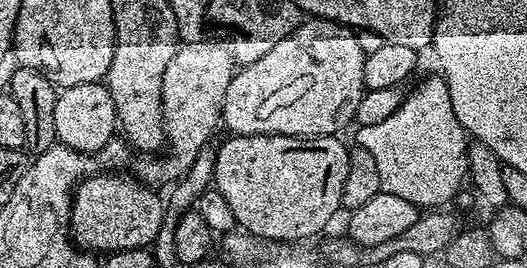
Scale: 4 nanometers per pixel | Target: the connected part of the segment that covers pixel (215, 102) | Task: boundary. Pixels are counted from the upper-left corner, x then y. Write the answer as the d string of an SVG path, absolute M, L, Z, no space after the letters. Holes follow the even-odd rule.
M197 38L178 47L175 58L163 74L163 114L167 153L160 158L149 158L145 169L139 173L144 183L153 186L156 180L182 177L195 162L196 156L210 143L213 131L222 127L224 95L235 73L235 56L225 44L210 38ZM193 43L193 44L189 44ZM161 159L162 160L157 160Z

